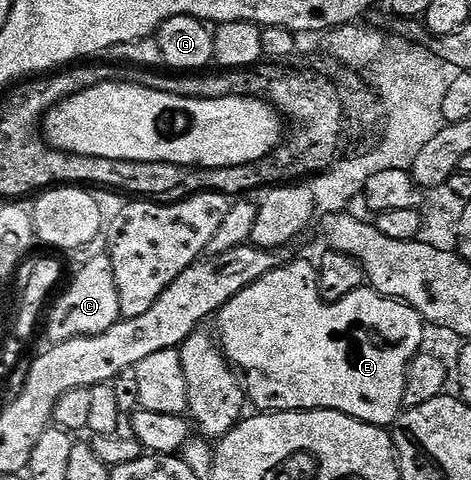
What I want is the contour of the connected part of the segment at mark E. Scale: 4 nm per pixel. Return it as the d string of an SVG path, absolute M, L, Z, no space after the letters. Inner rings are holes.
M296 259L234 295L230 303L222 306L215 321L220 328L218 344L224 356L242 374L247 400L265 413L329 409L371 425L391 427L404 409L408 364L425 348L426 322L406 302L384 297L371 287L354 291L341 301L324 301L318 287L316 265Z

